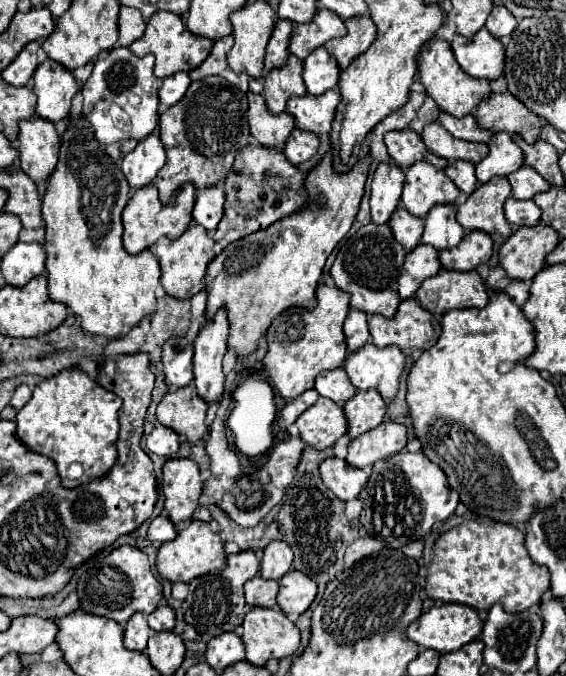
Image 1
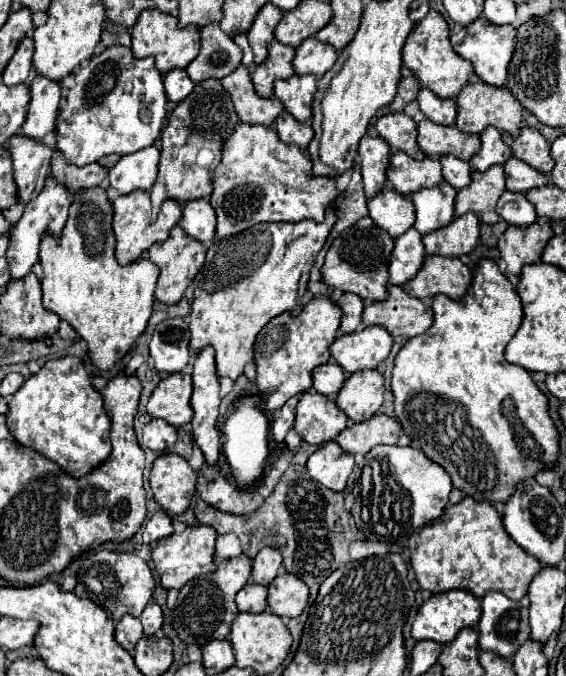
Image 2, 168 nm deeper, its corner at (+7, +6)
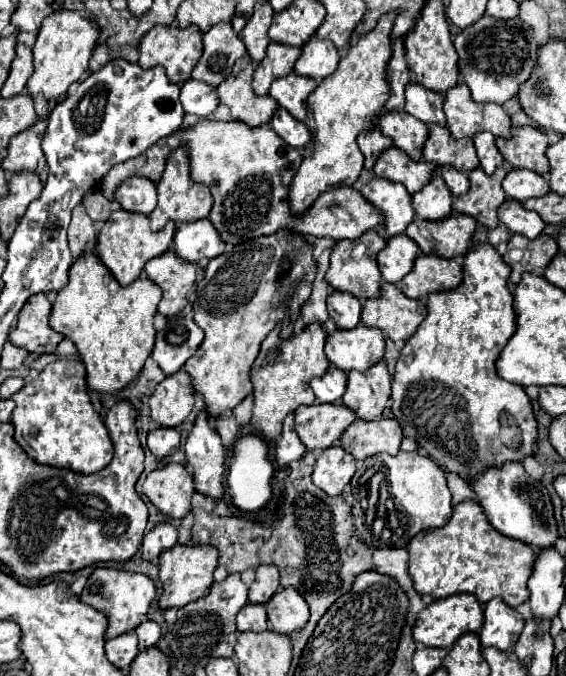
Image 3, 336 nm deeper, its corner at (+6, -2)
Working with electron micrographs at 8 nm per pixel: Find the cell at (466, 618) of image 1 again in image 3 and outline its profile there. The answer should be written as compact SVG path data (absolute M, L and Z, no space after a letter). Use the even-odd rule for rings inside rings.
M456 593L456 595L436 599L434 603L430 603L420 613L420 621L414 627L412 635L414 635L414 641L424 647L444 647L446 649L446 647L452 647L454 641L458 641L458 637L462 637L464 633L478 631L482 623L484 623L484 613L482 613L478 599L470 593Z

